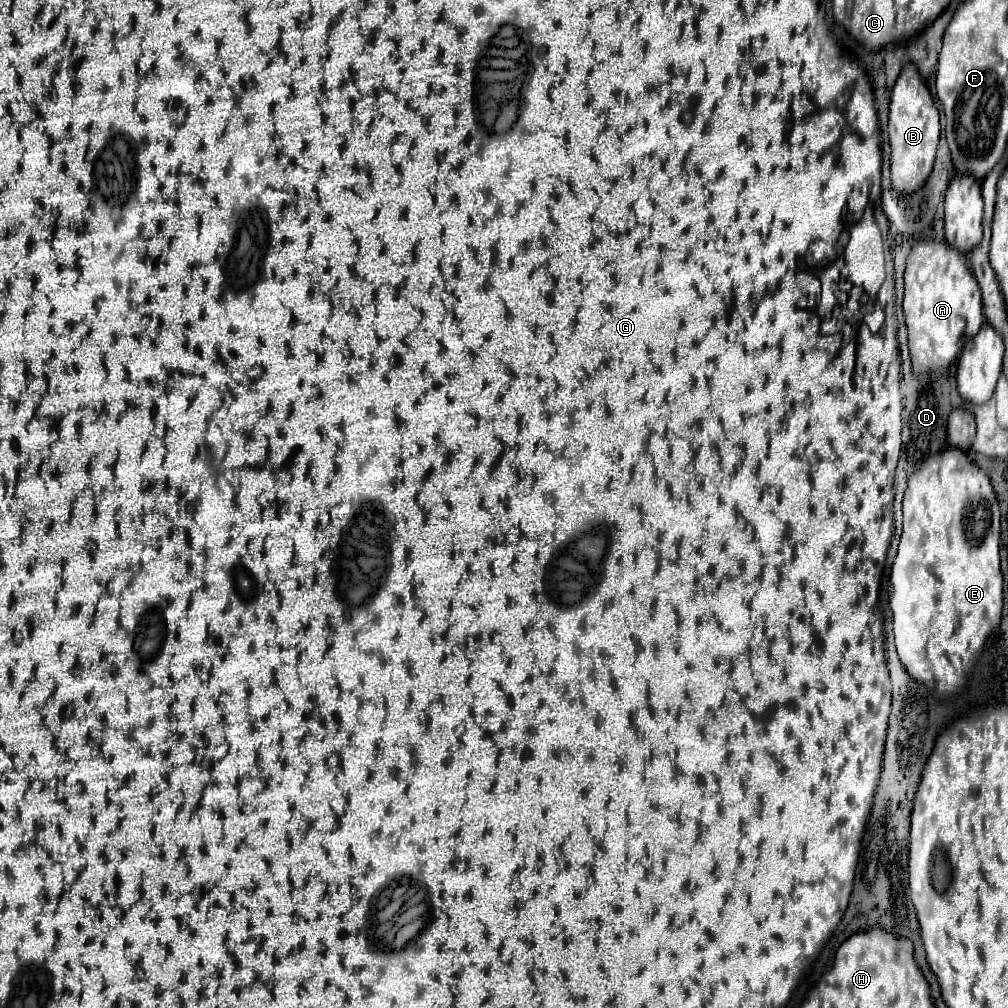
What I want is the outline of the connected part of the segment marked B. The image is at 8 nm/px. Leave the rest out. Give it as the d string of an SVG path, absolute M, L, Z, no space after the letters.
M905 65L893 93L889 113L889 143L891 143L891 185L899 197L909 197L919 191L933 171L935 151L939 143L939 111L933 97L913 65Z

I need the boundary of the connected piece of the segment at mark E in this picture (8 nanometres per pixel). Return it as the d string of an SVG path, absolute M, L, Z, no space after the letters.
M943 449L939 455L933 455L925 461L921 471L917 471L913 477L909 477L905 499L903 499L903 535L899 541L899 551L895 555L893 567L891 567L891 595L889 595L889 607L893 611L893 631L895 631L895 645L899 659L907 673L923 683L935 697L945 699L965 689L971 671L981 657L981 651L985 647L985 641L989 635L999 627L1003 617L1003 573L1001 573L1001 559L999 559L999 511L997 519L993 519L991 511L995 507L995 493L991 487L989 477L971 461L971 457L959 449Z

